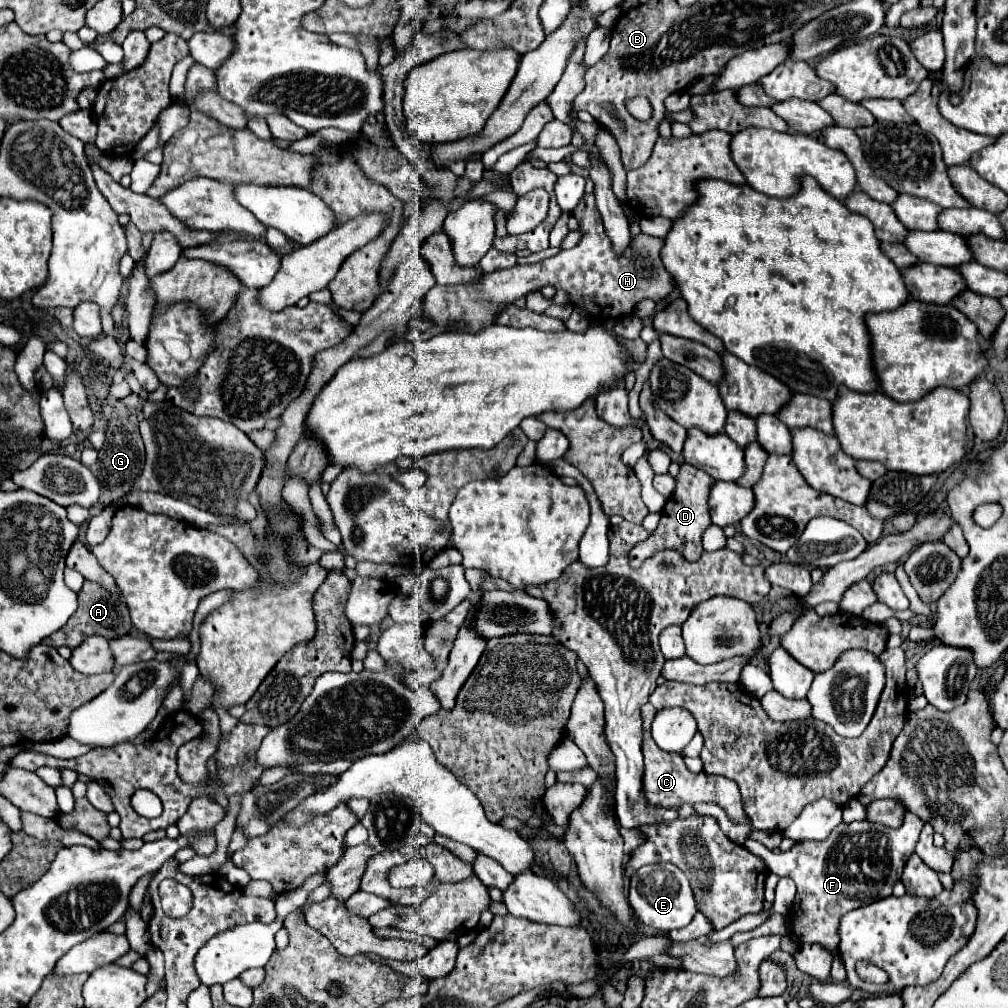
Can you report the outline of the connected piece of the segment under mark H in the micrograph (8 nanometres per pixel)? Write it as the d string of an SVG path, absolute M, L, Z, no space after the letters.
M584 194L580 204L574 208L572 216L578 220L580 242L572 250L560 250L556 256L546 258L536 264L514 266L508 270L498 270L492 274L482 274L470 284L460 286L432 286L422 304L422 318L434 322L434 326L444 326L456 332L478 334L486 326L496 324L498 314L514 304L520 296L530 290L540 290L544 284L552 284L560 290L566 290L574 304L580 304L588 310L592 320L620 318L630 314L642 298L662 300L672 292L672 276L664 272L660 260L660 248L664 246L662 238L638 234L632 238L630 248L622 258L614 256L610 250L610 240L606 238L602 216L594 214L594 194Z

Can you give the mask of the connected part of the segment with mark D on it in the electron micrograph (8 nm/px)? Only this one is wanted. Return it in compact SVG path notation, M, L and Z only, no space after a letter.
M682 464L680 474L676 478L676 490L674 494L668 498L664 510L662 510L662 518L660 518L660 526L652 532L650 538L646 538L644 542L638 542L638 546L634 546L634 550L630 552L630 562L632 566L640 566L640 562L648 556L652 556L656 550L662 548L676 548L680 550L686 560L698 560L702 550L702 532L710 526L710 512L708 512L708 490L712 486L712 478L690 466L690 464Z

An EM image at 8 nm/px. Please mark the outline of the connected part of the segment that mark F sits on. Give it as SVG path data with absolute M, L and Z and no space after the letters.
M904 814L904 822L900 828L888 828L882 824L870 824L866 820L854 822L854 824L838 824L832 834L822 842L798 842L794 848L786 852L773 852L768 850L761 843L748 838L744 846L755 855L761 857L770 872L778 876L790 876L796 882L796 898L790 912L790 924L792 934L800 944L820 944L826 948L832 956L838 956L838 922L840 918L864 904L870 904L874 900L886 898L892 894L892 886L902 876L902 868L910 854L914 854L914 842L918 840L918 834L922 830L924 822L912 814Z

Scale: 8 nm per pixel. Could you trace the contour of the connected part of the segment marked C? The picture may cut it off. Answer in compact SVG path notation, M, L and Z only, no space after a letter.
M650 704L642 706L642 722L644 722L644 742L642 742L642 754L644 754L644 776L642 776L642 792L650 806L662 806L662 808L680 808L682 804L698 804L698 802L710 802L728 814L728 818L734 824L750 824L750 818L746 816L742 808L742 798L738 784L732 782L726 776L714 776L714 774L694 774L686 768L684 756L676 752L664 752L658 746L654 746L654 740L650 736L650 722L656 714L656 708Z

